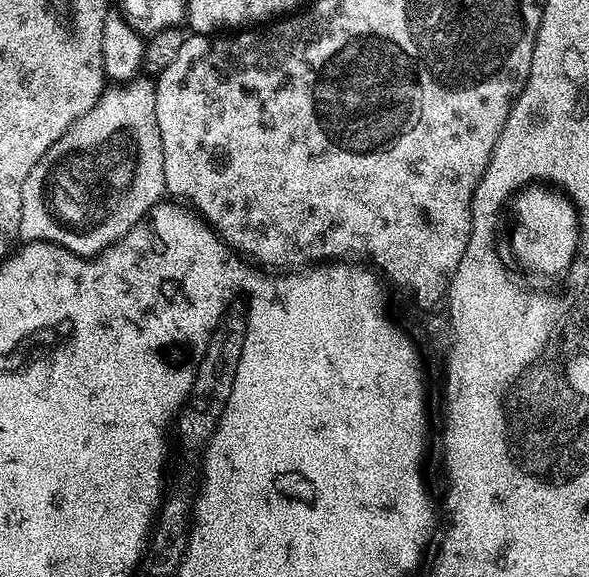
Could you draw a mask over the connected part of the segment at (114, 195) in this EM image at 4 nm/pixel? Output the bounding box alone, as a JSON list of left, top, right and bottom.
[19,79,167,257]

